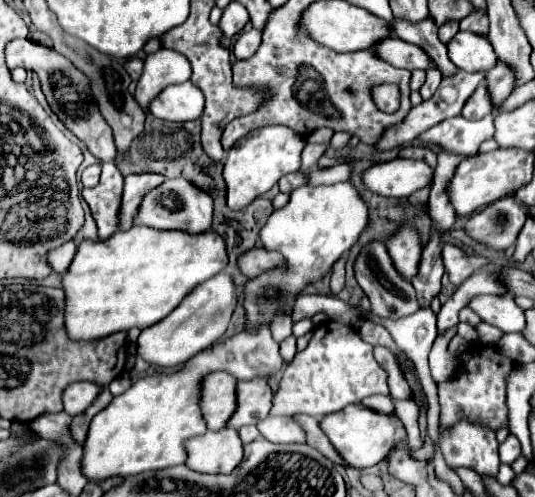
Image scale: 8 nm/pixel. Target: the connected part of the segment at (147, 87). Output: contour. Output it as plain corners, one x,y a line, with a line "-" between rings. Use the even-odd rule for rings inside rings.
159,49
145,57
145,69
135,89
135,101
145,109
167,85
185,83
189,77
191,65
183,55
171,49

